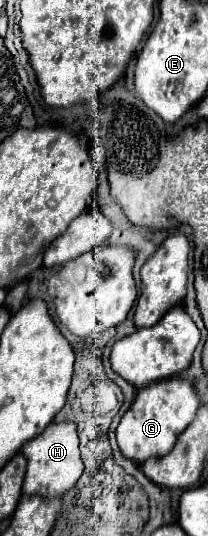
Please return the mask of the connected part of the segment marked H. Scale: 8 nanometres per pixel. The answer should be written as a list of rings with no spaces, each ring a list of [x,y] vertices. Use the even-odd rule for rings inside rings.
[[[52,422],[42,434],[32,438],[22,448],[28,466],[26,466],[26,478],[22,484],[24,494],[38,494],[42,498],[56,498],[66,494],[82,476],[84,464],[80,460],[78,450],[78,434],[74,422]]]

